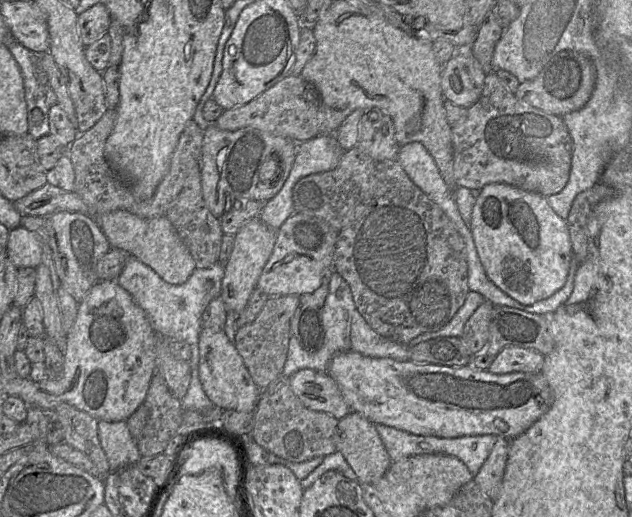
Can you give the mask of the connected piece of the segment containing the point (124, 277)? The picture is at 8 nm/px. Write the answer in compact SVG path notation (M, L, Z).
M129 255L117 282L133 297L145 312L152 328L168 340L182 340L191 347L191 380L188 391L181 403L183 410L209 411L216 407L205 393L199 376L199 335L202 315L210 301L220 296L225 265L216 262L208 268L195 268L189 279L180 285L164 281L151 267L138 258Z

